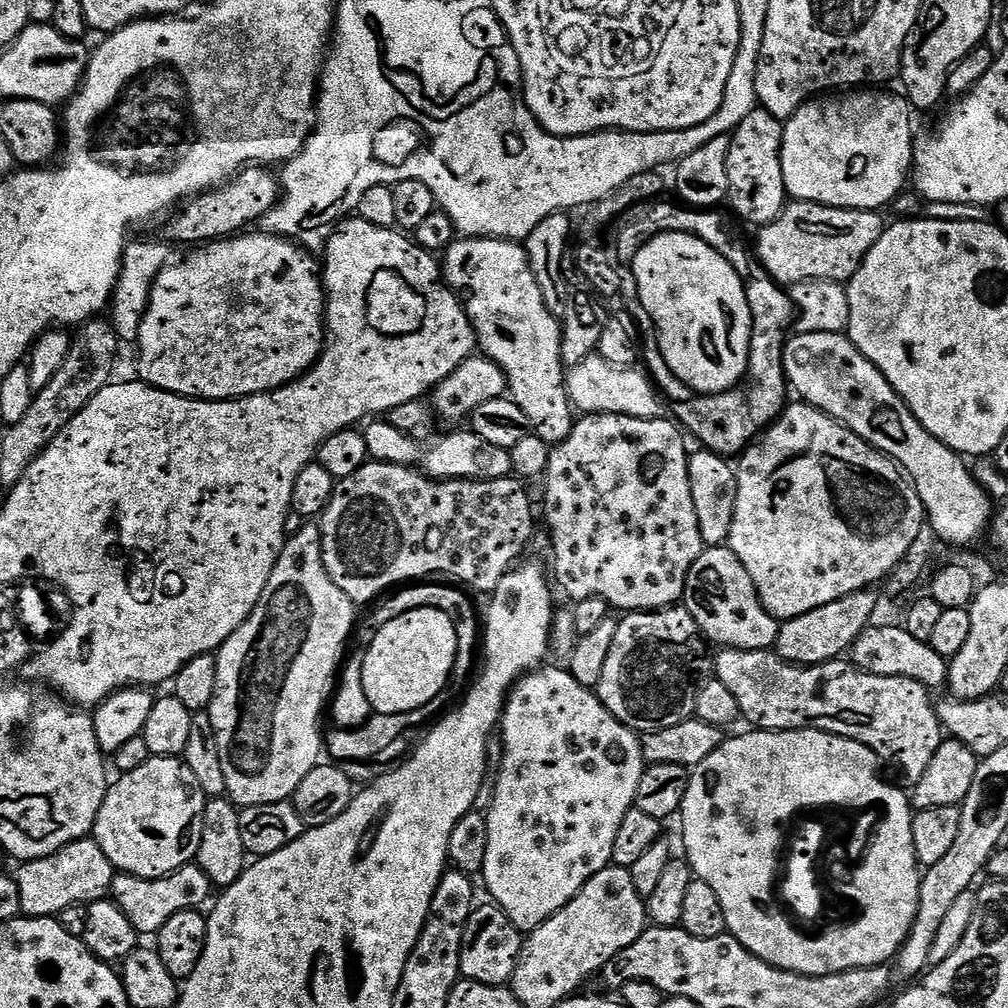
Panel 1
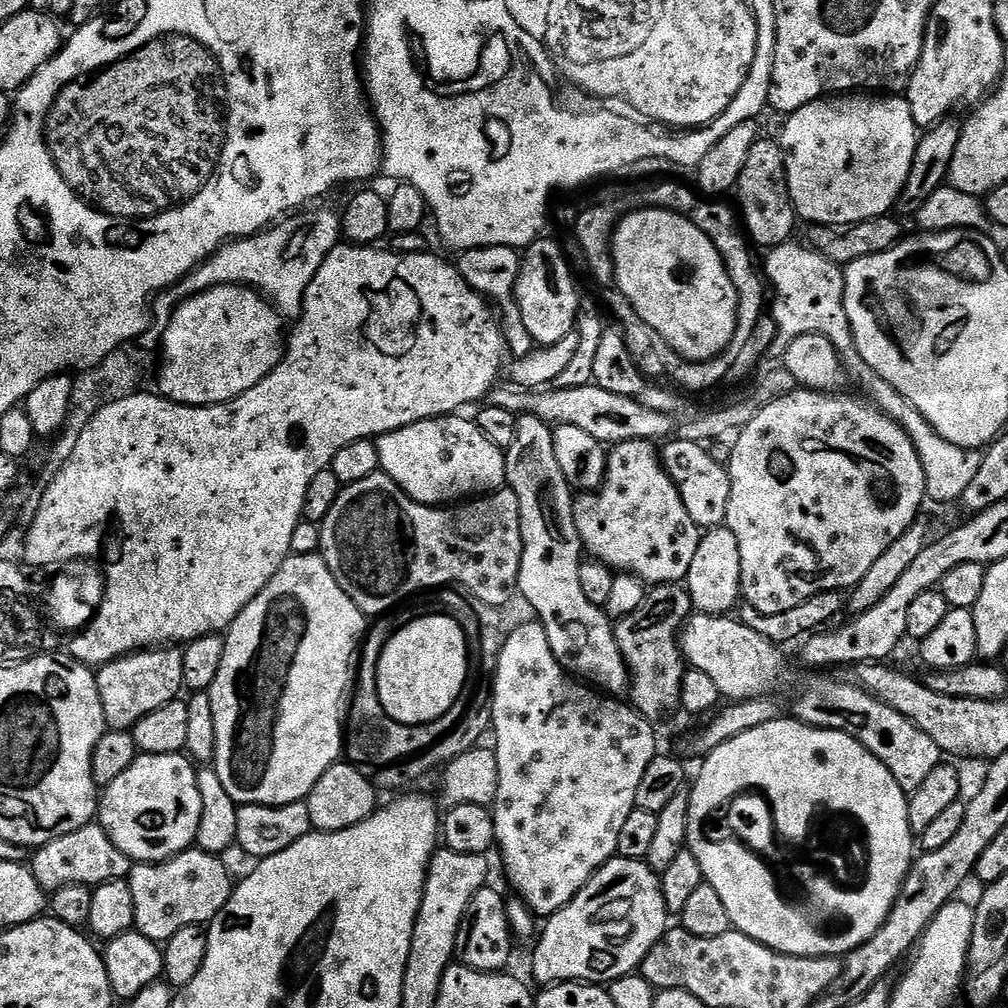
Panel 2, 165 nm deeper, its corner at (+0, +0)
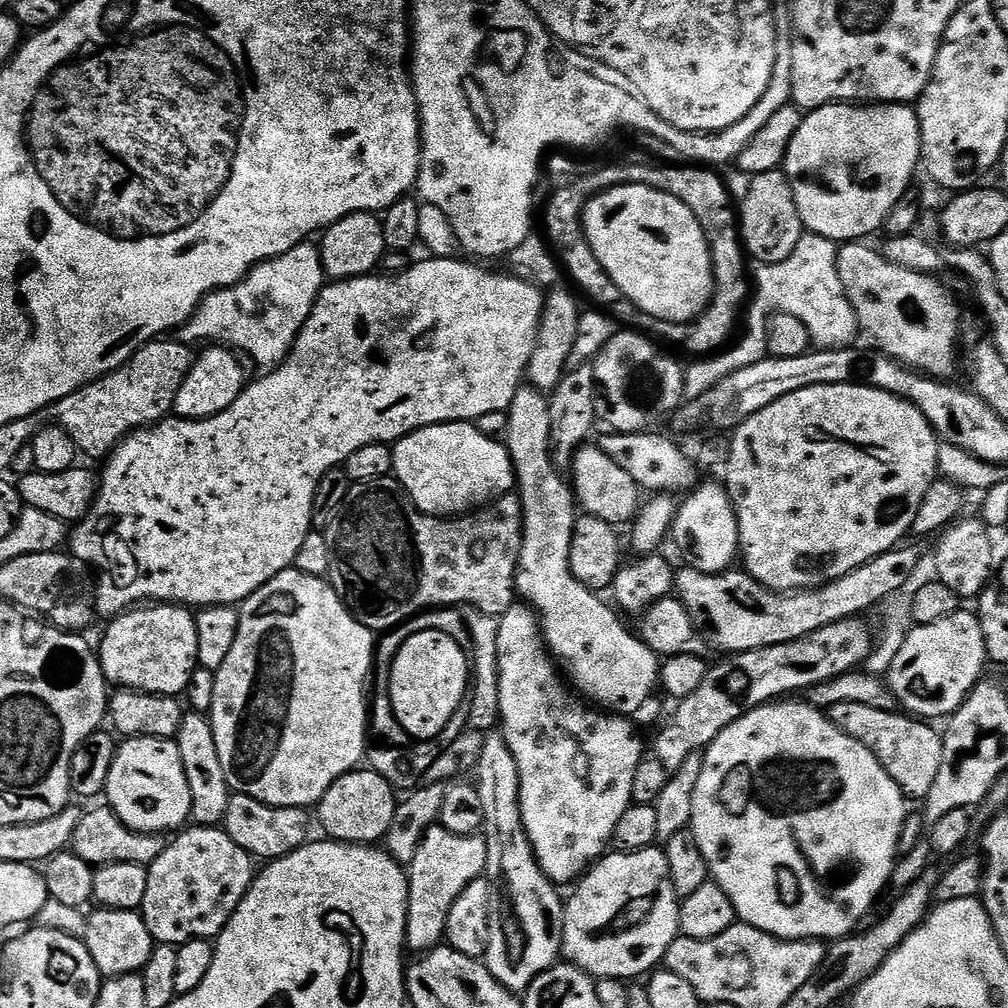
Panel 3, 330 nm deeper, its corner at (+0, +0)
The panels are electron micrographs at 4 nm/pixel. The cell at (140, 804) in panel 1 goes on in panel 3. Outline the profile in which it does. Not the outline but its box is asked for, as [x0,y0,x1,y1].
[104,736,192,833]

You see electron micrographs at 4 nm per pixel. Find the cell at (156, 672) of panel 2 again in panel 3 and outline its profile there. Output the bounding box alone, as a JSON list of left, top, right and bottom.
[98,603,198,697]

